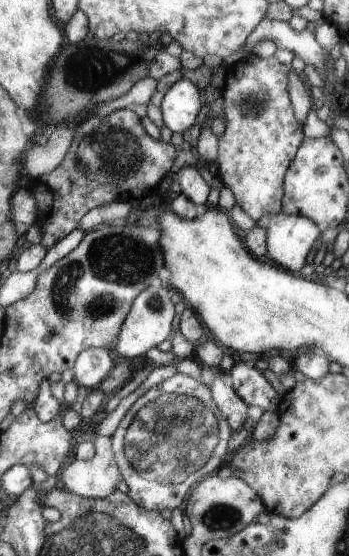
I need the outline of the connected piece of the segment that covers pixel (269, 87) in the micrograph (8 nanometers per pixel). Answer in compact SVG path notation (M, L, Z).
M252 51L233 60L228 67L221 96L224 100L224 133L218 137L217 176L227 186L239 207L253 219L259 220L283 211L285 178L288 168L296 159L301 143L304 143L304 123L295 119L289 84L289 66L281 63L274 55L262 58Z

